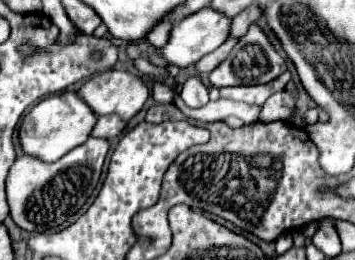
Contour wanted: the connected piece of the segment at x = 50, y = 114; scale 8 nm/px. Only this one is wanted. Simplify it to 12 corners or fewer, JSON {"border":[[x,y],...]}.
{"border":[[76,91],[42,99],[22,121],[26,155],[58,161],[96,115]]}

